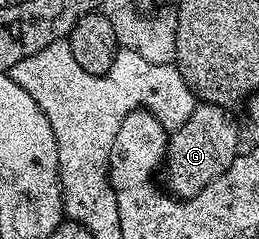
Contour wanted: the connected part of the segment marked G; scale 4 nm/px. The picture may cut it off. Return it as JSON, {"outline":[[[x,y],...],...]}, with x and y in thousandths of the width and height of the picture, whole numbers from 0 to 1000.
{"outline":[[[772,435],[734,485],[734,502],[718,502],[718,519],[660,548],[625,745],[641,766],[645,808],[668,828],[764,820],[764,803],[780,803],[795,770],[857,736],[857,720],[873,720],[873,703],[888,703],[888,686],[911,665],[931,623],[927,544],[880,477],[892,473],[869,448]]]}

